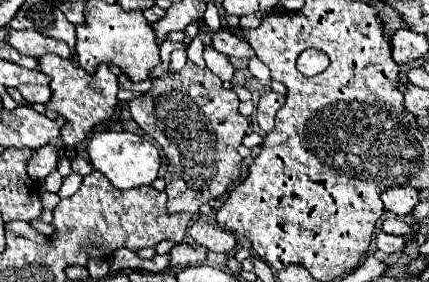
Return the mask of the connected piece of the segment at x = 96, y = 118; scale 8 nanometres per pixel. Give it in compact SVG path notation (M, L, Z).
M44 54L38 58L40 70L52 78L50 88L52 88L52 98L46 104L46 116L48 118L66 118L66 126L62 128L62 140L66 146L76 148L82 144L90 130L114 116L116 104L118 104L118 78L110 70L108 64L100 64L94 74L86 74L80 66L76 66L72 60L54 56L54 54Z

